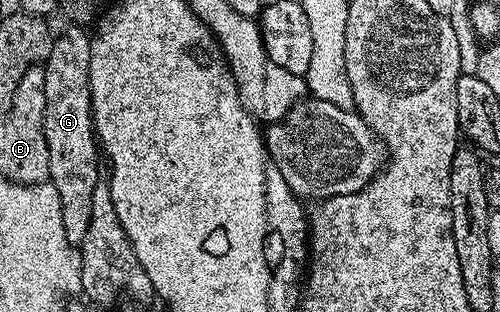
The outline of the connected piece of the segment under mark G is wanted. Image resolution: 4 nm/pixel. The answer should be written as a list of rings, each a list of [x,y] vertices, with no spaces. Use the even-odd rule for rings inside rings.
[[[66,26],[54,37],[52,54],[48,54],[44,65],[44,138],[48,142],[48,158],[50,159],[49,183],[56,186],[56,194],[60,194],[60,208],[64,218],[64,234],[68,234],[68,242],[81,245],[84,234],[88,234],[88,222],[92,222],[92,194],[100,182],[98,176],[98,156],[100,160],[100,145],[94,135],[94,111],[90,97],[90,65],[91,33],[82,26]]]

